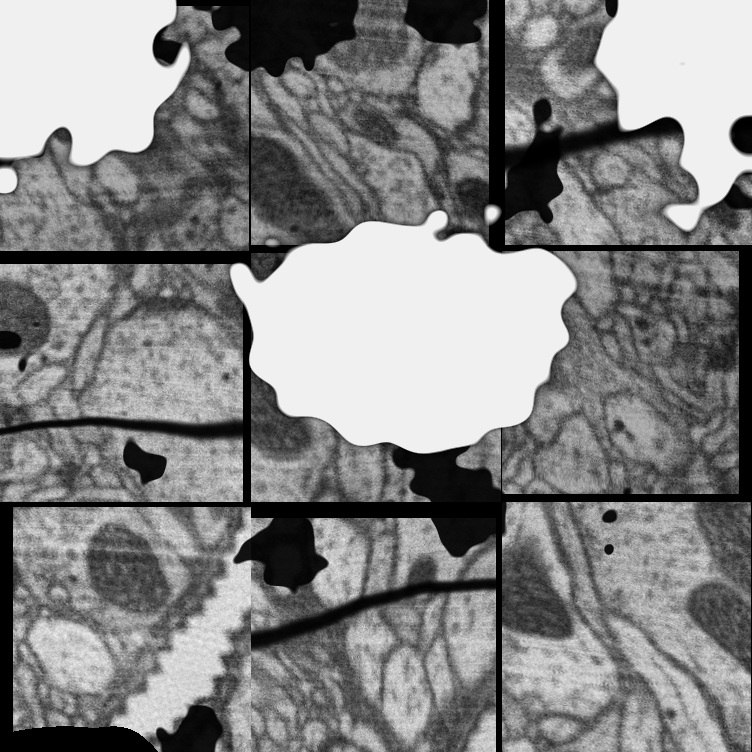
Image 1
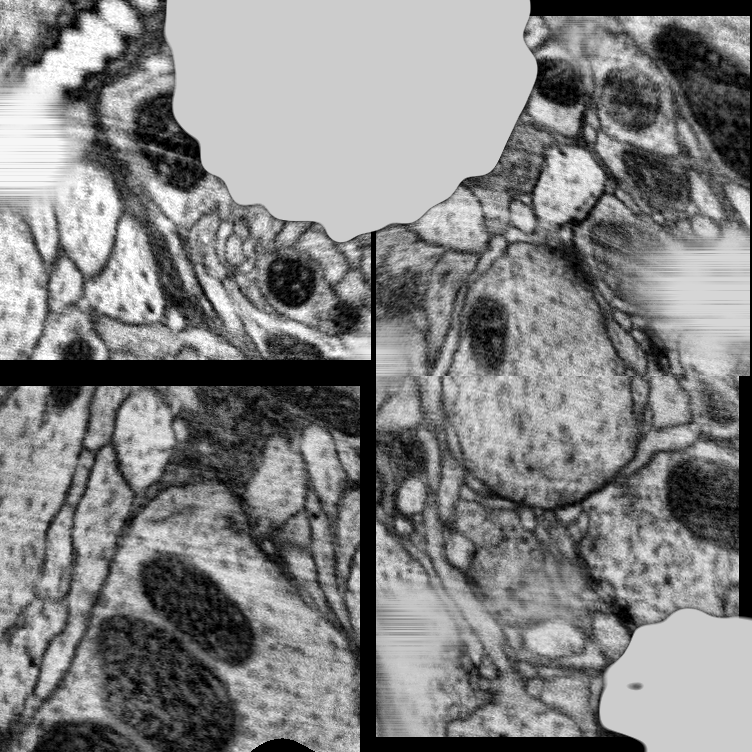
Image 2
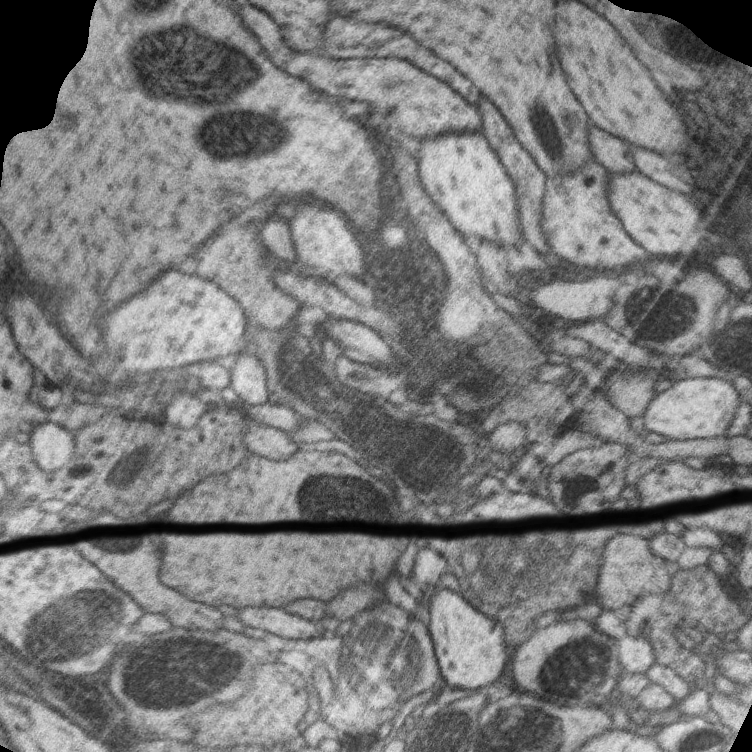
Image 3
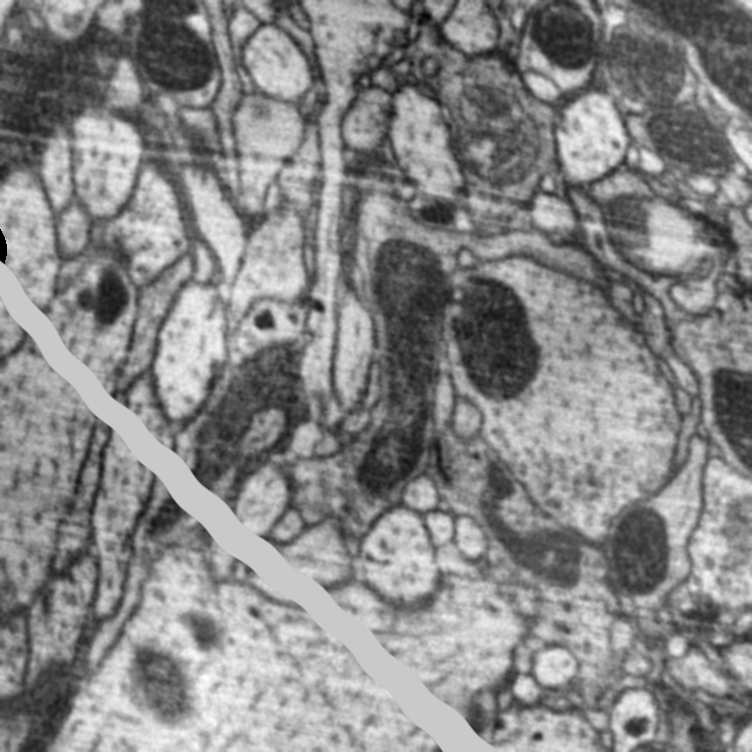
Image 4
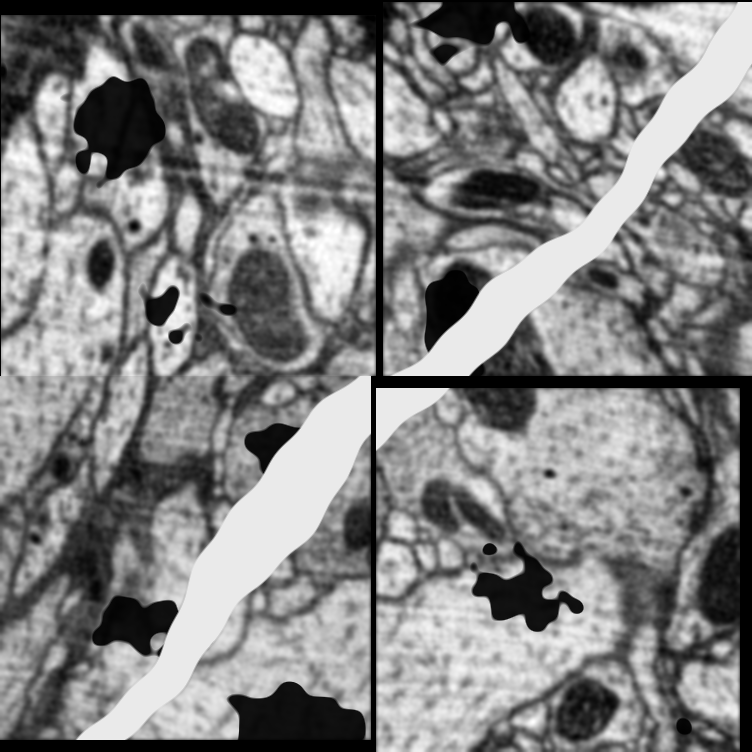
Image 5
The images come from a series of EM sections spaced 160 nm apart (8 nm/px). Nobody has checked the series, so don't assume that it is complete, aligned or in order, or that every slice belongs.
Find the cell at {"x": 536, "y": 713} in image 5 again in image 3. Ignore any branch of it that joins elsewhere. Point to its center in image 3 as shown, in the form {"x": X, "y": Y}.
{"x": 52, "y": 449}

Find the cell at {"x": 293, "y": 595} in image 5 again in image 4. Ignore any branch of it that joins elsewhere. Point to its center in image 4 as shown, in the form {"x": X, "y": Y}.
{"x": 318, "y": 557}

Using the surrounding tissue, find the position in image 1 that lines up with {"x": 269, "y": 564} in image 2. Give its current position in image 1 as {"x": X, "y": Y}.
{"x": 706, "y": 694}

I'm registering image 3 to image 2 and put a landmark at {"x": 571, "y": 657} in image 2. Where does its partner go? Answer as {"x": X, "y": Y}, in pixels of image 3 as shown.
{"x": 37, "y": 477}

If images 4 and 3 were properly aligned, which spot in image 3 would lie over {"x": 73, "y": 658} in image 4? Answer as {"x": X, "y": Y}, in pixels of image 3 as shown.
{"x": 258, "y": 0}

